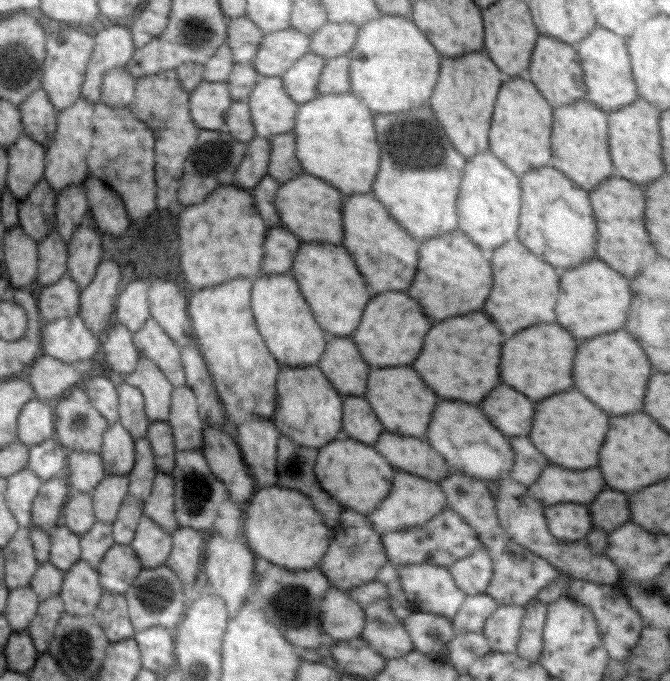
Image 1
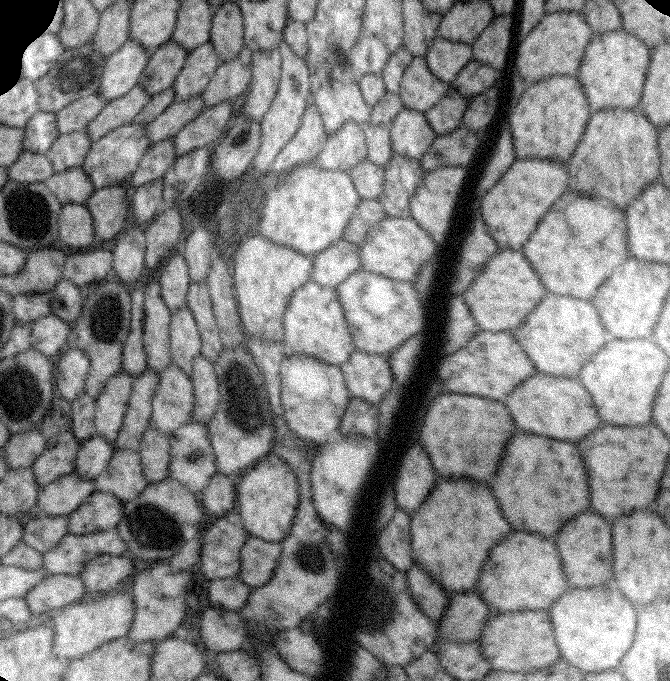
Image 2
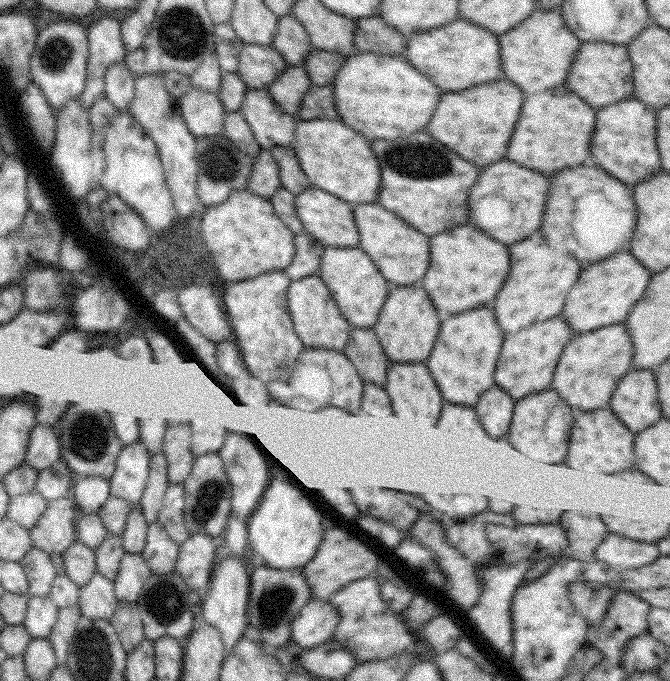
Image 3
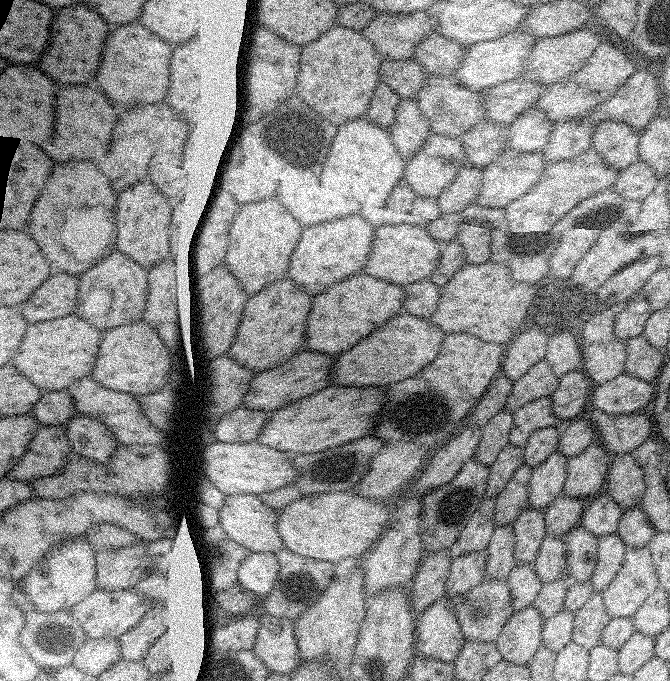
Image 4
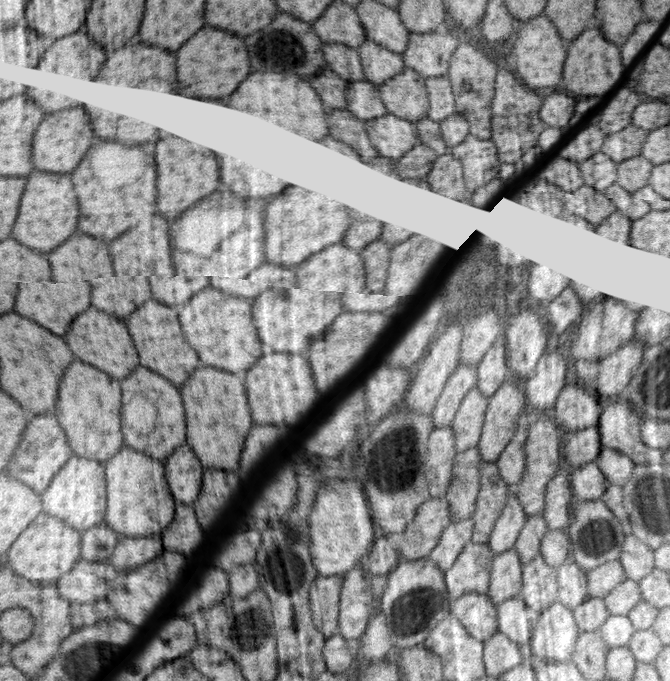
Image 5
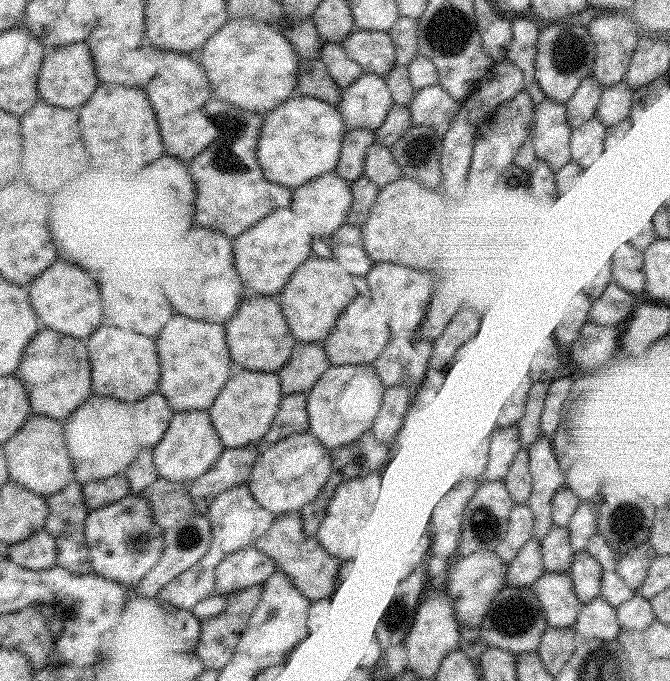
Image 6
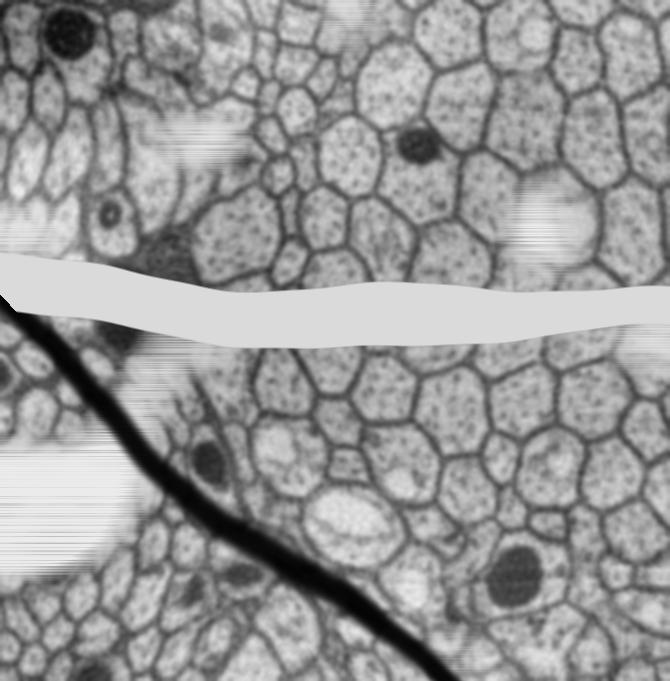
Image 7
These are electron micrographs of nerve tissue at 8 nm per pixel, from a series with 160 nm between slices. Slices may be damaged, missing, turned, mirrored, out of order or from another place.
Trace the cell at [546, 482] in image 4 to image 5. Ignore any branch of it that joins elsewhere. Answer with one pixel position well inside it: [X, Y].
[511, 525]

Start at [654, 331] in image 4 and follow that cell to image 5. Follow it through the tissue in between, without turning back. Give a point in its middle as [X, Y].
[611, 233]

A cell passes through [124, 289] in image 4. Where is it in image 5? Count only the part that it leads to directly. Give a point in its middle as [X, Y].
[91, 408]

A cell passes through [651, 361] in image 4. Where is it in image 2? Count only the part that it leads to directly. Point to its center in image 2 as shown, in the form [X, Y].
[146, 197]

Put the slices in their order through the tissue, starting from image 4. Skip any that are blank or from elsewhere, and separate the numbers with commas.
4, 1, 3, 6, 7, 2, 5

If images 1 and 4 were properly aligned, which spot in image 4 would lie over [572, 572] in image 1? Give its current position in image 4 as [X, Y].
[66, 490]

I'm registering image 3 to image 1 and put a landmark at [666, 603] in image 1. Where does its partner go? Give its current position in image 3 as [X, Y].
[637, 589]

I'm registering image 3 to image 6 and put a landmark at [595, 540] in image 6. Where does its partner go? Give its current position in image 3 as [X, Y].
[83, 555]

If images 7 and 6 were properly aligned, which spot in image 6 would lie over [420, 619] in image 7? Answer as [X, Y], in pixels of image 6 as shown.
[227, 558]

